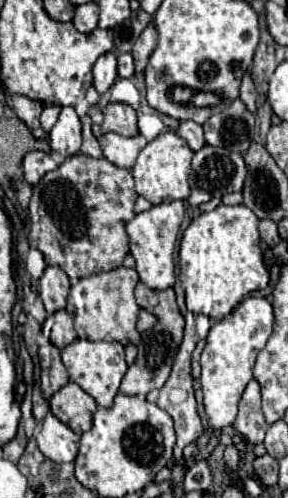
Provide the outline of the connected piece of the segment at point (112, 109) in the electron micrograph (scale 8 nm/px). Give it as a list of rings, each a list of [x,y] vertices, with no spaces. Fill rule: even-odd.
[[[108,103],[104,107],[102,133],[108,133],[108,131],[114,131],[124,137],[136,137],[138,135],[136,111],[124,103]]]

